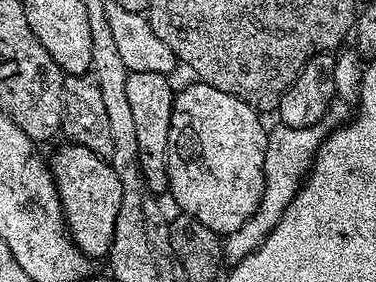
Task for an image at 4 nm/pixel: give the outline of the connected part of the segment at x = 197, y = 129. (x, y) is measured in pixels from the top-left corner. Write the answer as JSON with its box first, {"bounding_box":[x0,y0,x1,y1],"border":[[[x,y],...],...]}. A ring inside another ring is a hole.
{"bounding_box":[167,81,269,237],"border":[[[193,81],[190,87],[185,87],[176,92],[173,96],[173,112],[171,113],[171,137],[169,138],[169,156],[167,157],[167,173],[169,174],[169,190],[168,194],[173,195],[173,199],[177,202],[176,210],[182,215],[190,215],[195,217],[195,221],[203,221],[203,225],[207,225],[207,229],[211,229],[217,235],[226,237],[231,233],[235,233],[235,229],[239,229],[239,225],[243,225],[251,217],[251,213],[255,213],[255,209],[259,205],[259,201],[263,197],[263,189],[265,188],[265,174],[263,173],[263,157],[267,153],[267,137],[269,132],[266,124],[261,124],[262,116],[251,105],[244,103],[240,97],[231,93],[223,93],[219,89],[215,89],[209,83]]]}

